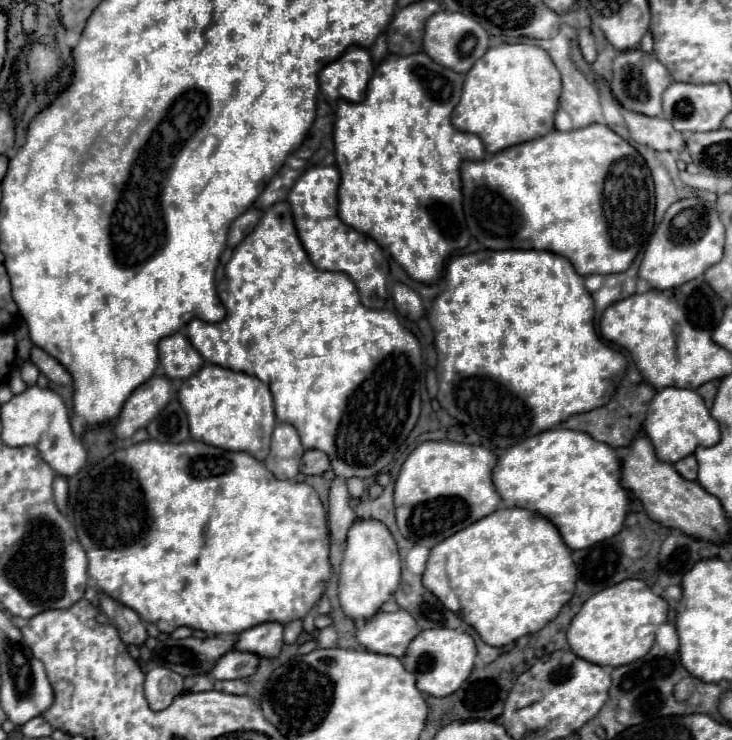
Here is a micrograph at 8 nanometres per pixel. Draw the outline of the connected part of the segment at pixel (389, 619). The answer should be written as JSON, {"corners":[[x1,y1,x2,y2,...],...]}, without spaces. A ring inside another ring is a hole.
{"corners":[[407,610,377,612,373,618,363,620,355,628,355,638,369,652,389,654,401,658,409,640,419,634,415,618]]}

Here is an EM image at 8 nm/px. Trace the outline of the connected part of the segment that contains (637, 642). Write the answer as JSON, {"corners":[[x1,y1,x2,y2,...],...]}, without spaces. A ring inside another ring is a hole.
{"corners":[[629,578,593,594,581,606,579,614,569,624,567,642,577,656,593,664,601,666,631,664,645,656,653,646,655,640,653,634,647,634,645,638,639,636,643,628,649,630,651,626,663,624,667,620,667,612,669,606,661,596,653,594,643,580]]}

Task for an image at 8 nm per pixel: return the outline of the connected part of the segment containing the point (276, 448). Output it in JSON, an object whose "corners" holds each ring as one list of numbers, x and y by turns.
{"corners":[[279,422,271,438,271,452,265,458,265,466,275,474,275,478,291,480,299,474,303,454,305,448,299,440,297,430,291,424]]}

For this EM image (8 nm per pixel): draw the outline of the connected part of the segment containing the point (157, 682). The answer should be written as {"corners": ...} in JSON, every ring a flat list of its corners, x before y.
{"corners":[[155,666,147,672,145,696,151,710,155,712,165,710,173,702,173,698,179,696,181,692,183,692,183,678,177,676,177,672,163,666]]}

